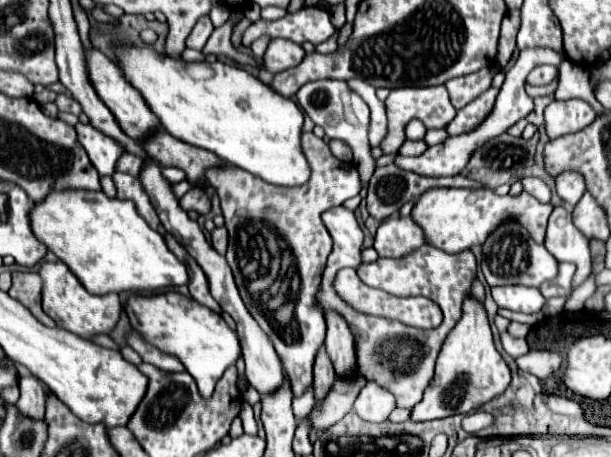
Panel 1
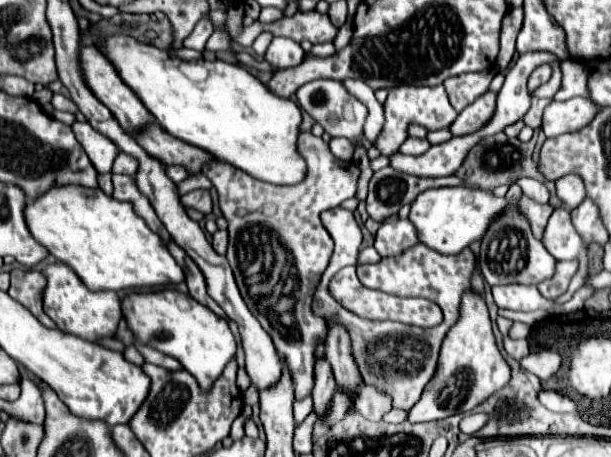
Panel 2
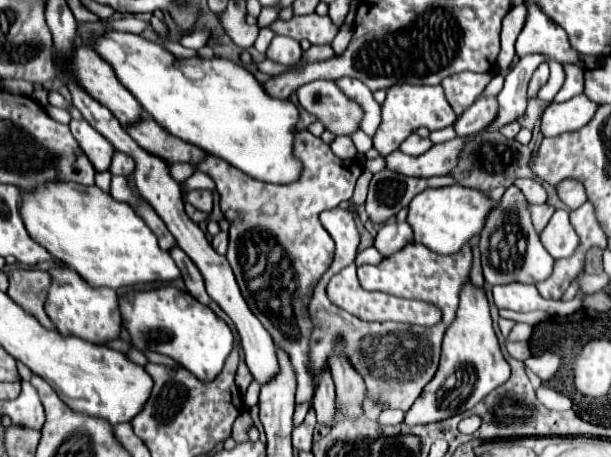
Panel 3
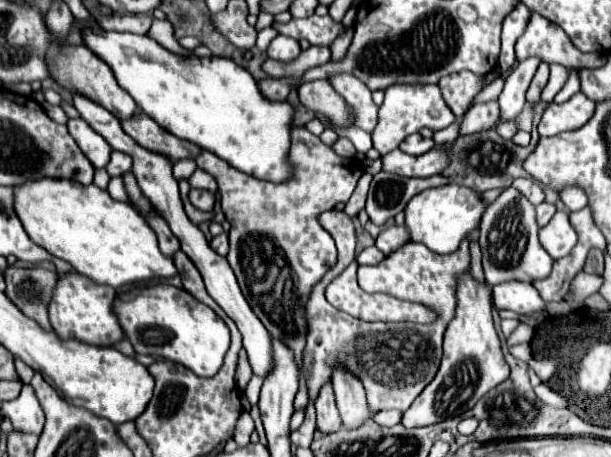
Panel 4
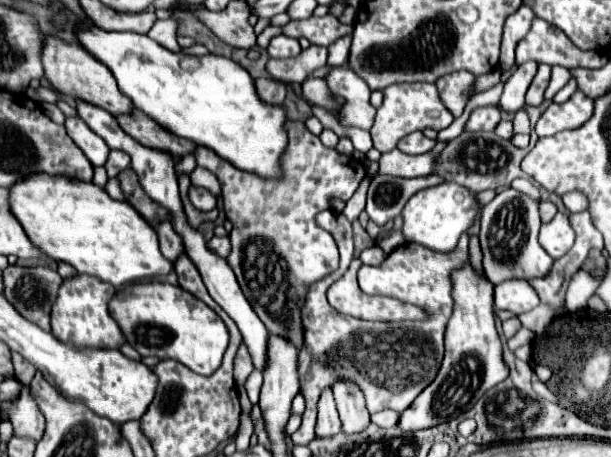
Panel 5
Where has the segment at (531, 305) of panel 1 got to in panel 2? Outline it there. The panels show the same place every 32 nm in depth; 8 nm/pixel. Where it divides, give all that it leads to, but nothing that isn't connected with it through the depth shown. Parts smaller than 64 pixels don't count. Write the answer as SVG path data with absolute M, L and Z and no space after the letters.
M494 286L492 288L494 302L498 308L520 310L520 312L534 312L534 310L554 310L554 304L546 300L536 286Z

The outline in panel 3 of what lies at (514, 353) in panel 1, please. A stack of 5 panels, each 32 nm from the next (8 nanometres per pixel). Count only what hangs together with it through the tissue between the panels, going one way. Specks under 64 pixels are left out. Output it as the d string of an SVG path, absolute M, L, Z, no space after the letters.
M506 340L506 350L516 360L526 360L530 356L528 342L510 342L510 340Z

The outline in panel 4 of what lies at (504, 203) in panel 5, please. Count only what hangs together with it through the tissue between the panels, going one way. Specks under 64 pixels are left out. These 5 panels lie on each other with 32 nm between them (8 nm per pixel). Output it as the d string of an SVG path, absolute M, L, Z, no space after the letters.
M514 186L506 188L498 200L488 204L482 226L480 226L480 248L482 248L482 264L486 274L486 284L500 284L510 280L520 282L536 282L544 280L552 272L554 260L538 242L538 226L534 220L534 206L520 194Z

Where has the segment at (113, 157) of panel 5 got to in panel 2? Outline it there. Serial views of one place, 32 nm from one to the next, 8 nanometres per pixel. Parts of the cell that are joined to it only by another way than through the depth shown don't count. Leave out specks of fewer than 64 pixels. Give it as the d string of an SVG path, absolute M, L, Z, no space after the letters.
M120 152L118 158L116 158L116 162L114 162L112 172L120 172L120 174L128 174L128 176L136 176L136 172L138 172L138 160L136 160L134 156L130 156L130 154Z

